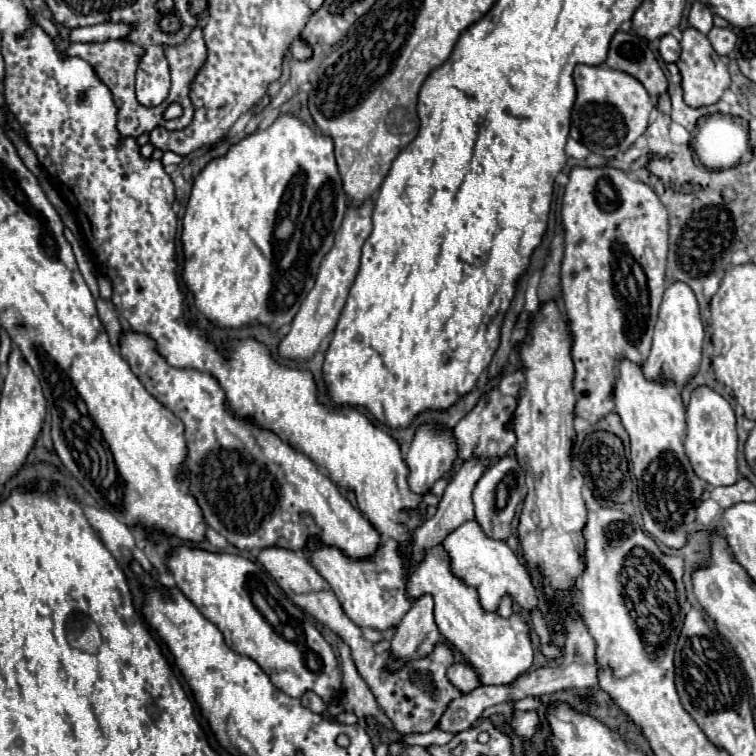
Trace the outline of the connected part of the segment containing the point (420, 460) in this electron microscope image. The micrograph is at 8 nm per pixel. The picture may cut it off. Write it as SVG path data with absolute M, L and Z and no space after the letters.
M422 425L410 449L404 455L408 465L408 487L416 495L424 495L452 467L456 459L456 441L452 431L434 425Z

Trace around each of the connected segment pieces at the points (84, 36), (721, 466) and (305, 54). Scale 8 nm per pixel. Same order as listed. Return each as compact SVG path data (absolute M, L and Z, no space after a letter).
M100 23L92 27L78 27L70 31L72 43L98 43L108 39L124 39L130 33L130 27L124 23Z
M696 387L686 407L686 439L684 449L692 463L694 473L712 487L734 485L738 479L736 467L736 419L730 403L710 387Z
M298 39L298 41L292 43L290 53L292 53L294 59L310 59L310 57L312 57L312 47L310 47L306 41Z

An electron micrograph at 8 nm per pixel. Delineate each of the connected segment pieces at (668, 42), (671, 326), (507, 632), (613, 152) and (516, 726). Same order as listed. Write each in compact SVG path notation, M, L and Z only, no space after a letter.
M664 35L664 37L660 37L658 51L666 63L676 63L680 57L680 43L674 35Z
M682 281L670 283L666 287L662 303L660 303L650 355L642 363L644 375L648 379L664 377L666 381L674 381L678 387L682 387L684 383L688 383L688 379L700 367L702 341L704 341L704 325L700 321L700 309L698 309L698 301L696 301L694 291Z
M440 545L426 551L426 559L408 577L408 595L416 599L420 593L432 593L436 601L436 625L442 637L462 653L468 665L478 673L482 685L506 685L530 669L534 651L524 619L518 613L512 613L510 619L502 619L498 613L484 613L476 601L476 589L468 589L468 585L452 577L448 557L444 557Z
M576 65L572 77L576 85L576 101L572 109L570 137L606 159L624 153L646 131L648 125L652 103L644 85L632 75L606 65Z
M534 711L514 713L512 729L514 729L516 735L520 735L522 739L530 739L530 735L538 731L538 715L536 715Z

